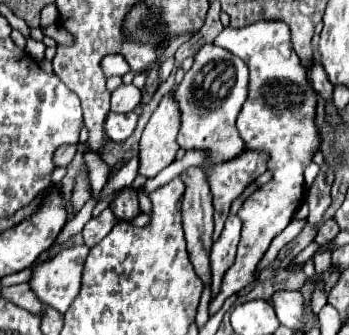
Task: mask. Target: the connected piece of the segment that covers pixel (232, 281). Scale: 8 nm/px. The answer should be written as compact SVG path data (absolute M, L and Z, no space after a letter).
M257 21L241 29L225 27L217 35L215 45L241 57L249 67L249 97L239 111L237 131L245 143L245 151L257 151L267 155L267 169L273 171L273 177L269 183L253 191L237 213L243 221L241 243L235 263L223 275L221 291L211 299L211 315L221 309L223 301L229 295L253 283L255 267L265 255L269 243L291 223L295 211L301 207L305 195L303 171L321 149L321 133L315 123L319 93L313 89L307 77L307 69L303 67L291 45L289 29L285 23Z

